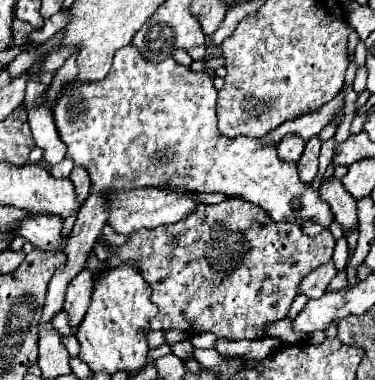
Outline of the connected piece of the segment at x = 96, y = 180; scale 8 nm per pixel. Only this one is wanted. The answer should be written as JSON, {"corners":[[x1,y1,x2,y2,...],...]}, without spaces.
{"corners":[[131,44,115,54,113,66,103,80,69,82,69,86,65,86,53,106,53,118,59,130,59,138,67,146,67,158,71,158,77,166,89,170,91,194,79,210,69,246,63,250,67,254,67,262,55,270,49,282,39,326,51,322,53,314,63,310,65,290,69,282,85,270,85,258,107,220,105,188,169,188,177,192,219,192,225,196,241,196,243,200,261,206,275,222,303,224,307,220,313,220,323,228,329,228,329,224,333,222,333,212,329,210,327,202,321,202,317,188,313,188,311,184,305,186,305,182,299,180,297,162,283,162,277,156,277,144,265,146,257,138,221,136,217,130,215,100,217,90,213,86,213,78,207,72,193,72,191,68,177,64,173,58,165,58,157,64,147,62]]}

